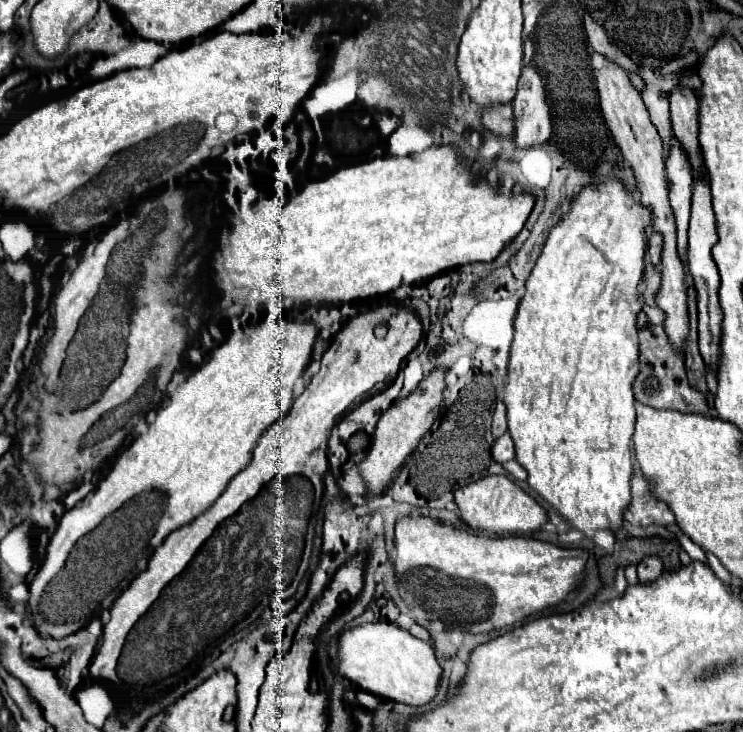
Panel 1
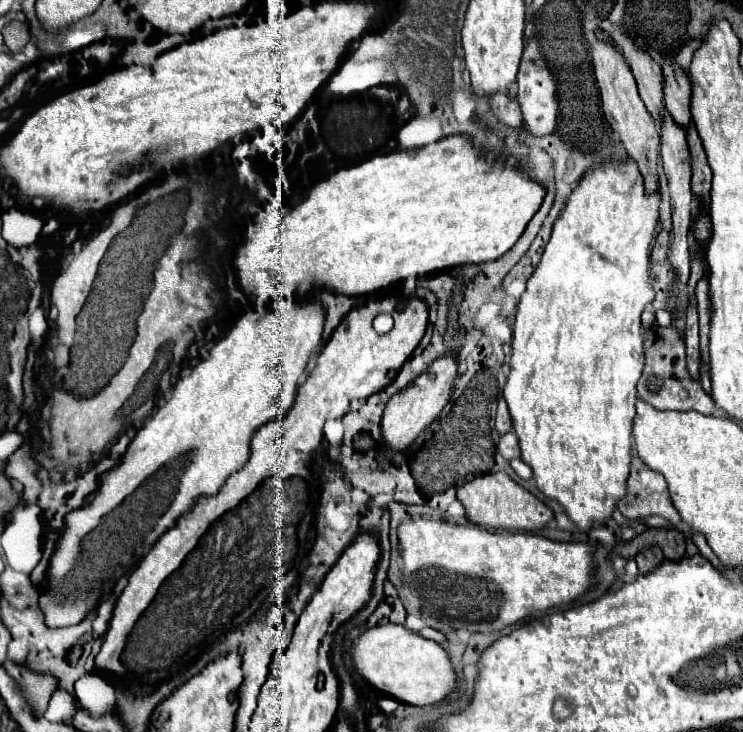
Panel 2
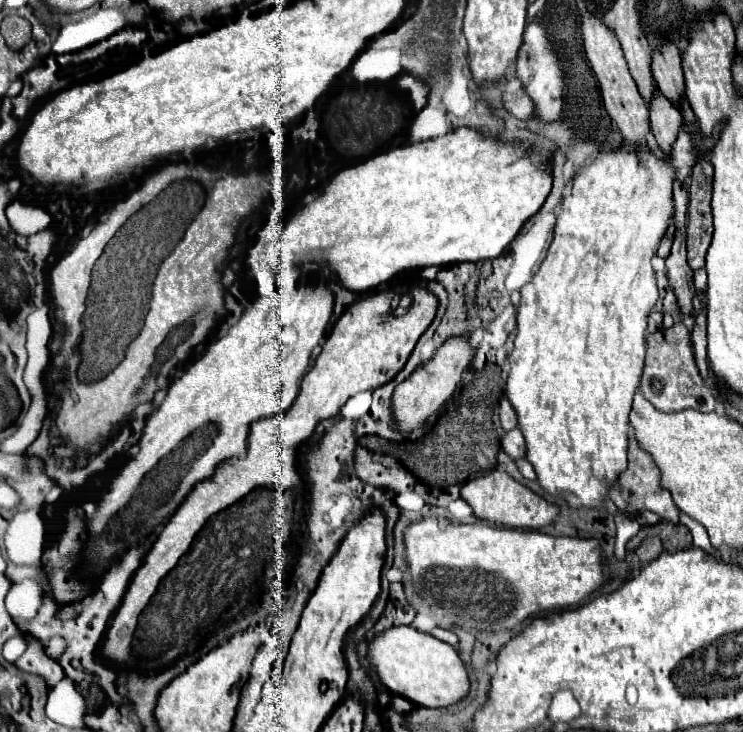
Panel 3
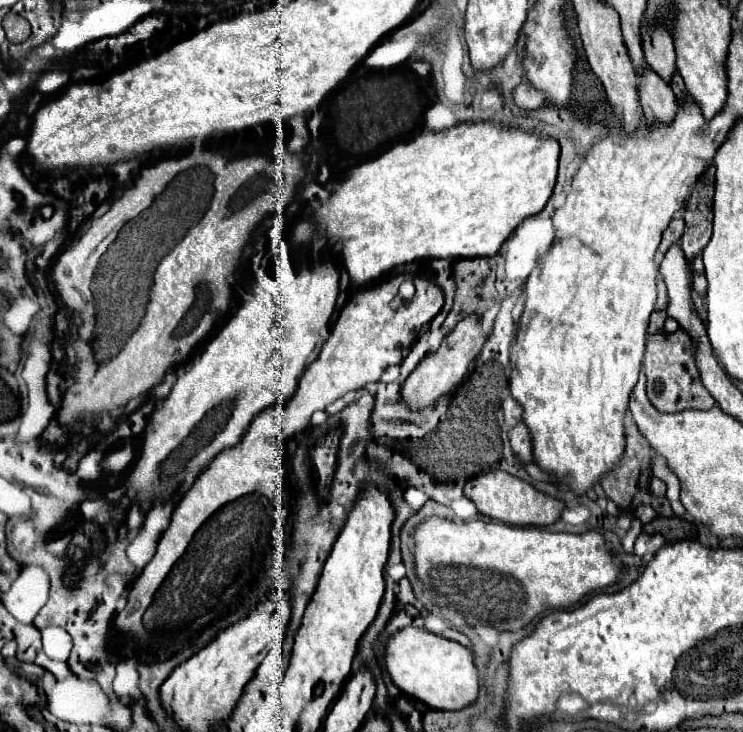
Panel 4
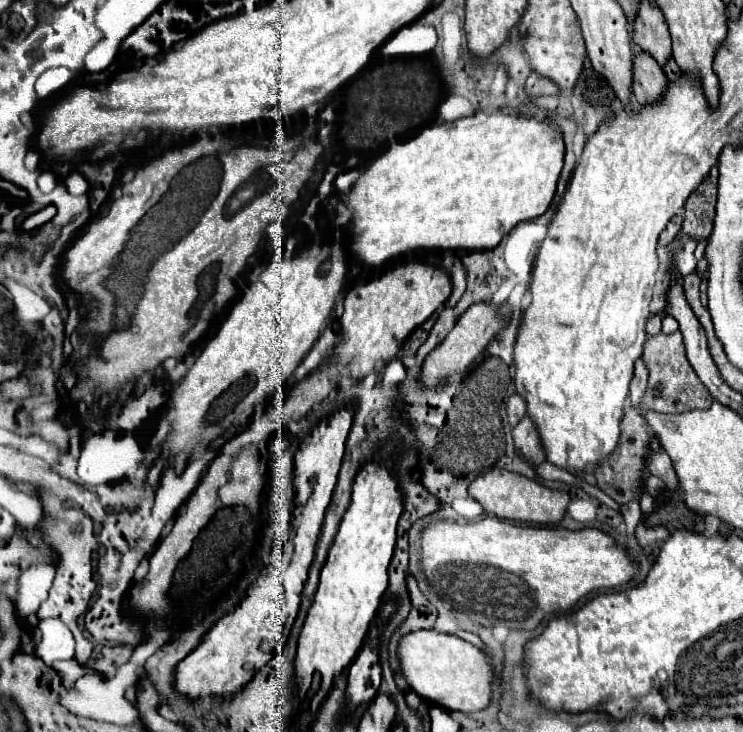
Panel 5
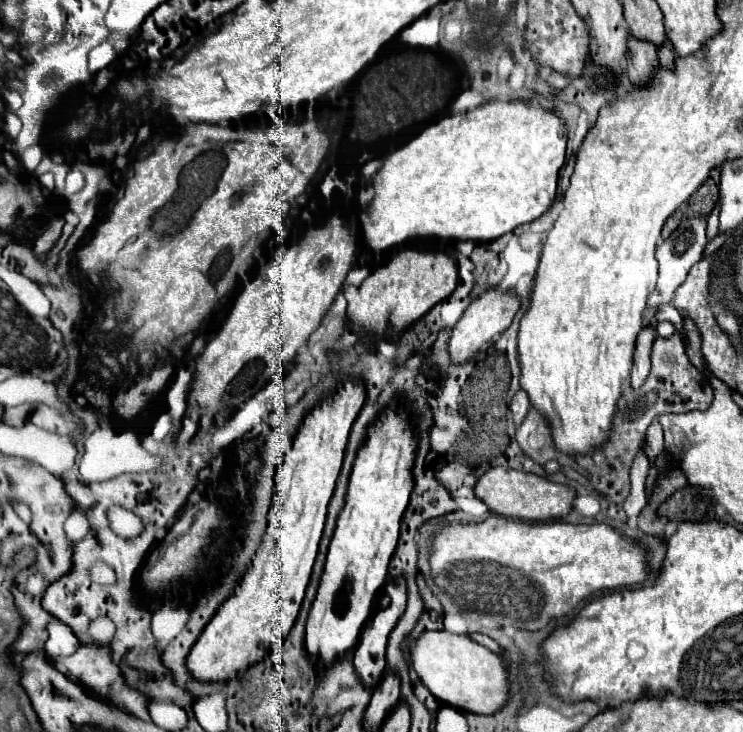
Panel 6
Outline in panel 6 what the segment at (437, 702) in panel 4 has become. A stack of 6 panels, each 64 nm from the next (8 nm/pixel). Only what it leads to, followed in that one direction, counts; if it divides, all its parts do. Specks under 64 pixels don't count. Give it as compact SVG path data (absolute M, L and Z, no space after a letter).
M424 632L410 648L418 680L448 706L474 714L496 714L510 700L510 680L506 662L470 636L450 632Z

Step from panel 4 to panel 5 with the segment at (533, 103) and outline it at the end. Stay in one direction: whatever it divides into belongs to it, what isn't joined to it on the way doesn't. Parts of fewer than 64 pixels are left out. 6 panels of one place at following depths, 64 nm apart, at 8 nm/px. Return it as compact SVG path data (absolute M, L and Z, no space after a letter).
M532 72L526 80L526 92L530 98L538 98L540 94L558 94L560 88L556 88L556 84L552 84L552 80L542 78L540 74Z

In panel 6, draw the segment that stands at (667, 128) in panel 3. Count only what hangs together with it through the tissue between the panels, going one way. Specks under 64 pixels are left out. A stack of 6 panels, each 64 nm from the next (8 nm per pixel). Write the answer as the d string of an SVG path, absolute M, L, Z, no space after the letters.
M630 36L626 60L628 60L626 72L628 72L630 82L634 86L644 84L652 76L652 70L658 66L656 46L648 40L636 40L634 36Z

